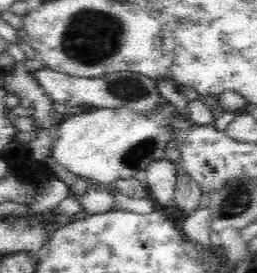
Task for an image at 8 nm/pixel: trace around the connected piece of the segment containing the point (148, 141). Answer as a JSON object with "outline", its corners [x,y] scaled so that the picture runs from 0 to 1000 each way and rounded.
{"outline":[[[658,377],[572,425],[549,425],[494,392],[455,403],[389,396],[311,421],[265,418],[210,487],[195,575],[315,656],[424,689],[440,663],[510,656],[607,582],[646,575],[650,524],[677,509],[661,443],[689,410]]]}

